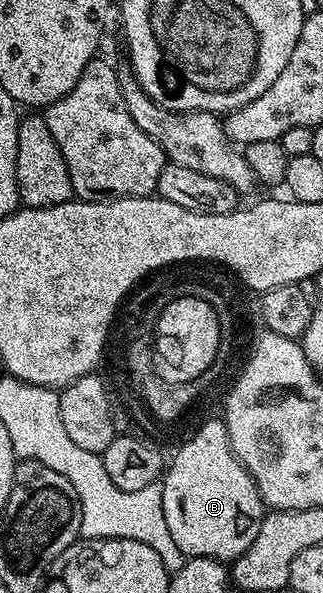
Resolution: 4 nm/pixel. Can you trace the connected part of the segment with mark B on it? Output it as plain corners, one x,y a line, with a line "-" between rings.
213,424
200,425
197,430
177,451
176,458
173,461
171,458
162,477
162,511
166,527
170,527
170,539
178,543
185,558
209,557
231,563
247,551
250,543
254,543
254,535
258,535
258,527
262,527
266,516
266,506
254,479
234,455
230,443
224,444
224,431

